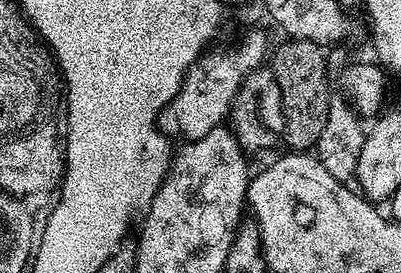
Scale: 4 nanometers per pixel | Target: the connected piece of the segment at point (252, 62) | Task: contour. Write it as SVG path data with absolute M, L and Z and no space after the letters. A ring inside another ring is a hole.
M260 29L246 32L231 48L223 52L207 51L199 56L188 70L182 83L182 89L162 108L158 116L158 129L168 138L179 136L179 141L199 140L208 134L208 130L219 127L231 115L234 99L237 97L245 76L265 65L268 60L266 36Z

